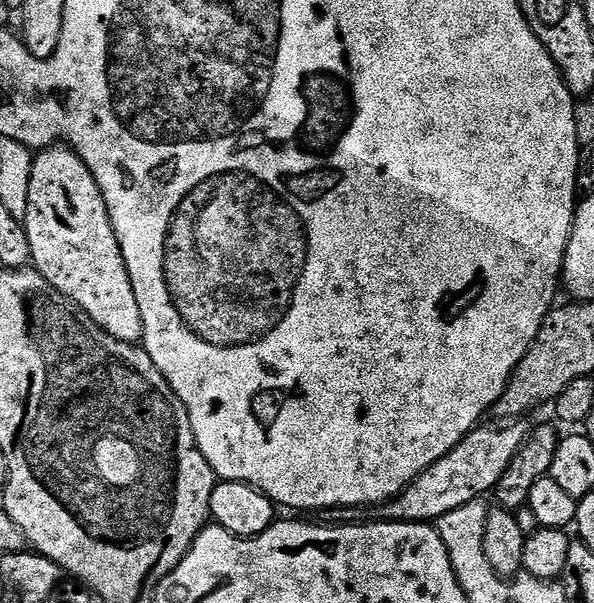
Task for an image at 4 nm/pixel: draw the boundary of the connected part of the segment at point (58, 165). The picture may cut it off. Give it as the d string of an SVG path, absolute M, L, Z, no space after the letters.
M52 146L34 157L25 223L35 271L81 306L103 332L126 344L139 344L143 339L141 310L137 310L137 294L133 294L105 198L85 162L70 148Z

